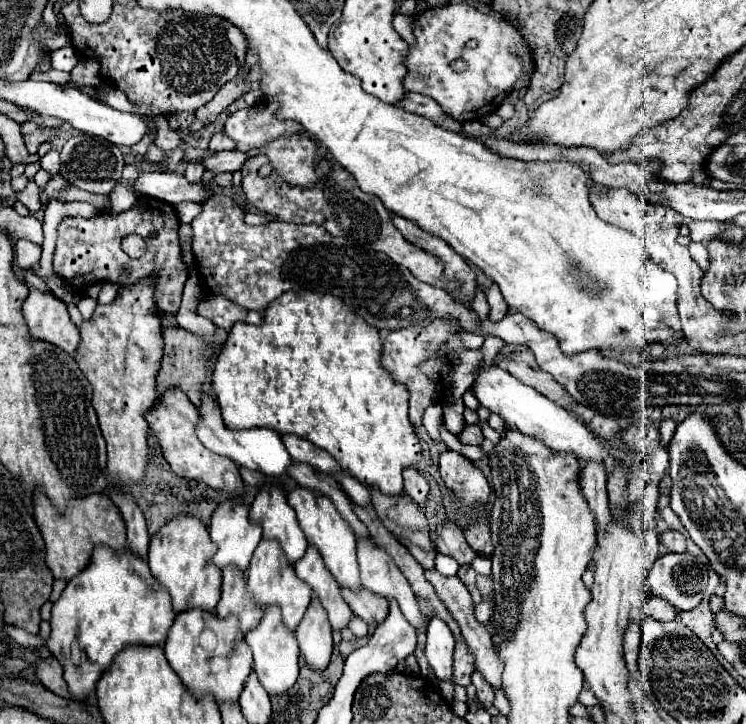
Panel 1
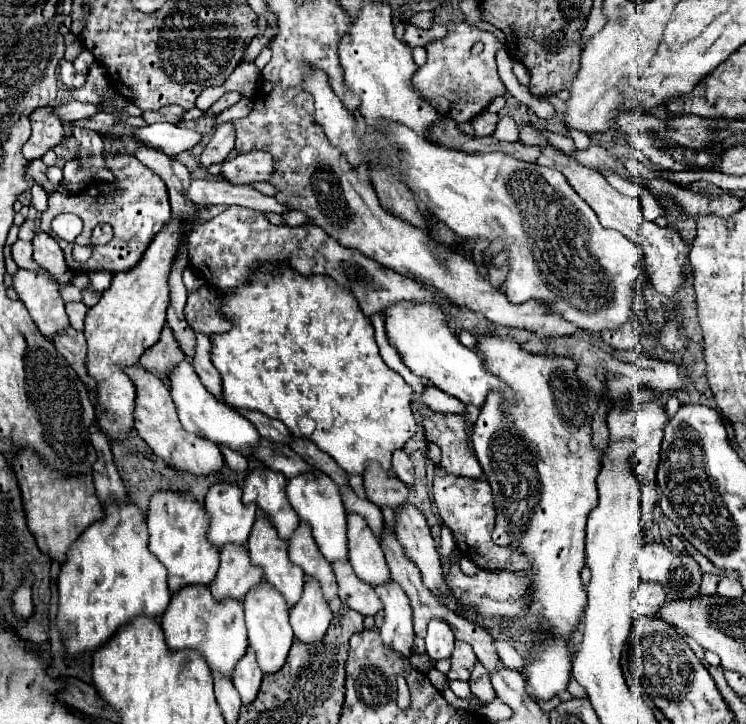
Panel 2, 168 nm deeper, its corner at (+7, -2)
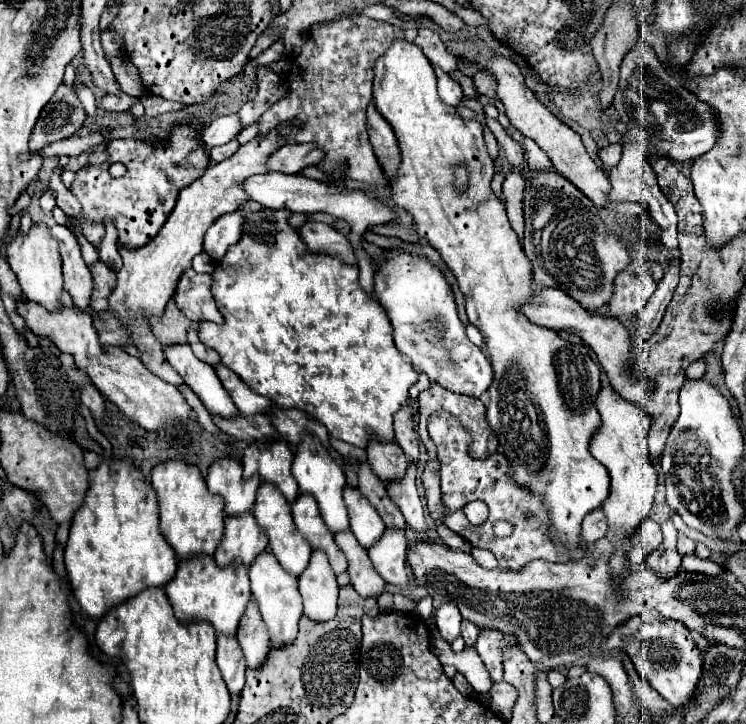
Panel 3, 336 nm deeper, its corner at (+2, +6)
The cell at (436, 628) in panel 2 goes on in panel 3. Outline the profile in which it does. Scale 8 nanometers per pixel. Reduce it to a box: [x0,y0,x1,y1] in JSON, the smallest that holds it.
[437,602,461,642]

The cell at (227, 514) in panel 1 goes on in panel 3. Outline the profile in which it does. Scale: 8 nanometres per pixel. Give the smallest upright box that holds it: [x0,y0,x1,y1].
[205,458,261,516]

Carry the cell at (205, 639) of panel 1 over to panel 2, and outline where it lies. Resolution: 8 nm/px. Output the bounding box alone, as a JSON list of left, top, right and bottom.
[160,588,248,678]

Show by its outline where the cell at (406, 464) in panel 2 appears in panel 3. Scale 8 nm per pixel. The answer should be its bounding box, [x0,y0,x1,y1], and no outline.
[395,398,419,460]

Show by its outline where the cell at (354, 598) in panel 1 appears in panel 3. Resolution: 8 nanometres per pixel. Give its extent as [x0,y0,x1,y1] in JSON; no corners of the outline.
[335,528,385,598]

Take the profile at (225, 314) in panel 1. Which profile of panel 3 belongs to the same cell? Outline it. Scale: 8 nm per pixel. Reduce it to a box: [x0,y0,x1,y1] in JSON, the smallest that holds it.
[175,268,223,324]

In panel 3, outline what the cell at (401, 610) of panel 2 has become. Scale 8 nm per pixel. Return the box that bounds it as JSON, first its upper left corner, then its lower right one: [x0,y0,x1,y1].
[369,528,409,590]

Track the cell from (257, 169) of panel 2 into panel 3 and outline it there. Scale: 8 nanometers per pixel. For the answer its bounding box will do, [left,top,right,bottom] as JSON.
[269,144,323,174]

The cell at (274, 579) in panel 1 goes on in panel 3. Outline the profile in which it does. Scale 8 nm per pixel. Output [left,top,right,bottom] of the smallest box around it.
[253,484,311,576]

